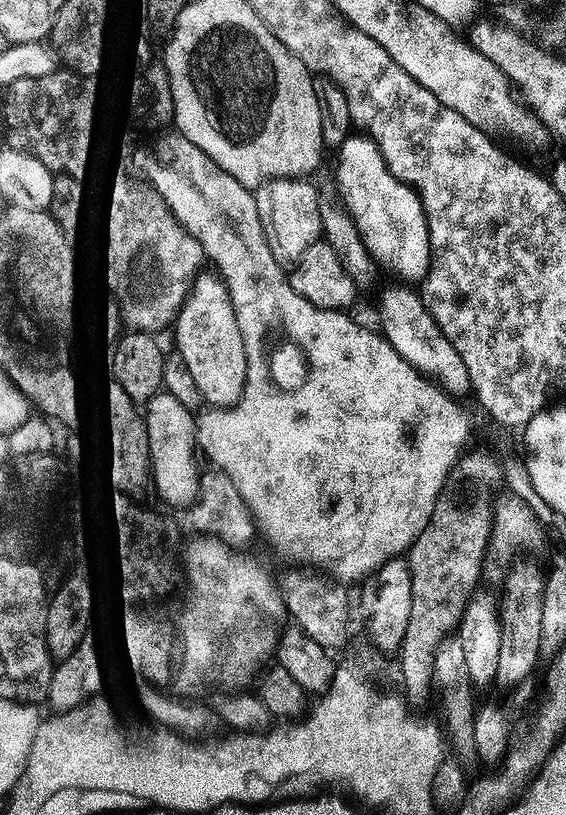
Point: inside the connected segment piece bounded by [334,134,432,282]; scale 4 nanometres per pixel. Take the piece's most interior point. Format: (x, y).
(389, 215)

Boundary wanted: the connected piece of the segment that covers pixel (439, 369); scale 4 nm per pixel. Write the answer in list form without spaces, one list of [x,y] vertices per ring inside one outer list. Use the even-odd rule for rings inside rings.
[[[404,284],[398,286],[400,287],[388,289],[383,294],[381,300],[378,300],[382,320],[381,331],[384,338],[390,341],[391,345],[398,350],[398,354],[406,358],[415,369],[418,369],[421,375],[435,380],[436,384],[449,396],[464,398],[464,395],[469,395],[471,393],[472,383],[470,382],[470,374],[466,364],[462,361],[462,356],[450,344],[450,340],[442,334],[441,328],[430,314],[423,297],[417,291],[415,293],[410,289],[413,287]]]

